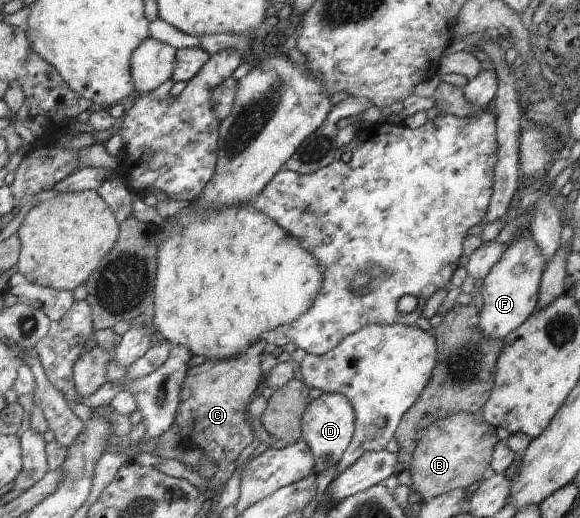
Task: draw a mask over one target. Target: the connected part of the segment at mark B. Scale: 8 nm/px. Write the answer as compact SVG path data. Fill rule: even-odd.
M461 412L437 420L433 426L420 434L417 443L412 465L408 471L411 475L414 492L418 493L423 501L429 501L456 489L467 490L467 488L471 488L471 484L479 483L479 480L485 480L489 468L492 469L493 456L500 441L497 438L497 428L489 422L485 422L480 414Z

